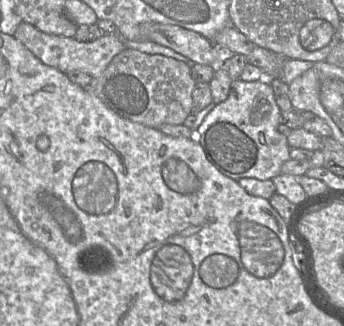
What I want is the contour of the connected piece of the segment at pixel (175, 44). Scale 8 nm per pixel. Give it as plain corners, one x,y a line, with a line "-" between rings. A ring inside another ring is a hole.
154,22
141,24
139,30
147,41
168,47
193,63
216,65
213,42
197,32
178,25

